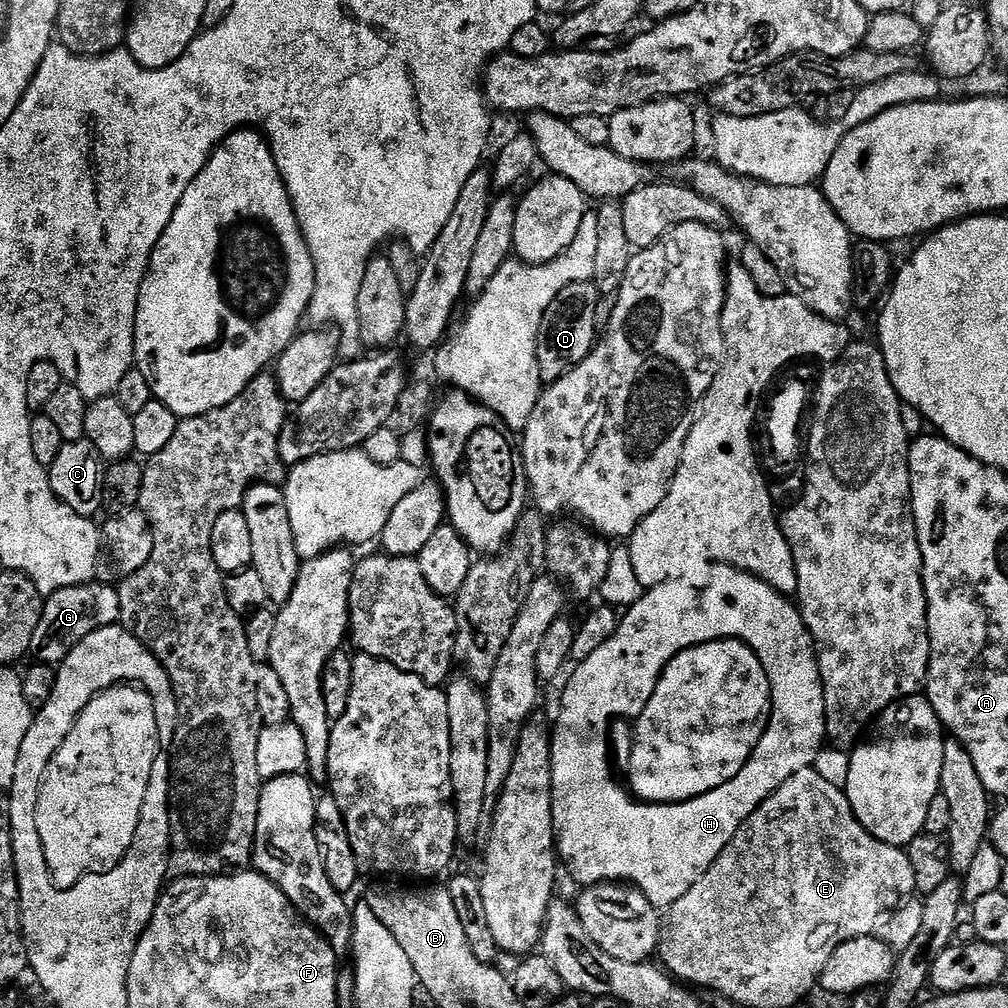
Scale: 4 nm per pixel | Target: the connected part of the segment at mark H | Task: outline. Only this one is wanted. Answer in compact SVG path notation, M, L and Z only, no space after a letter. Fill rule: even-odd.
M713 563L705 572L696 572L693 576L681 574L674 580L667 580L665 584L651 585L639 602L632 605L619 617L619 624L616 632L604 644L597 647L593 653L585 660L579 661L575 666L576 673L568 680L568 689L561 698L560 717L556 720L556 728L552 732L552 828L556 832L556 850L559 859L568 867L568 872L580 883L580 886L591 886L593 884L603 884L605 882L627 882L629 885L639 888L642 894L658 910L667 910L672 907L682 894L690 890L702 877L709 872L716 859L726 850L726 846L738 834L738 830L749 818L754 815L761 802L774 795L780 787L785 784L790 777L798 774L802 770L813 767L820 756L820 751L824 748L824 740L829 739L828 734L828 710L826 708L826 698L824 697L824 679L820 676L820 662L816 654L816 646L812 642L812 635L808 632L808 626L804 621L803 614L799 607L792 604L785 593L779 592L774 586L770 586L765 580L759 580L757 576L752 576L749 572L743 572L740 568L735 568L729 564ZM708 636L744 636L744 640L752 640L756 648L760 648L760 656L764 656L764 664L768 664L768 672L772 672L772 684L776 684L776 720L772 720L772 732L764 736L764 744L760 744L760 752L756 752L756 760L752 760L752 768L736 780L736 784L728 784L728 788L720 788L720 792L712 792L712 796L704 796L704 800L696 800L696 804L687 804L682 800L681 808L676 808L672 804L648 804L644 808L636 808L636 804L628 804L624 800L624 792L616 792L616 784L608 780L608 764L604 764L604 728L608 728L608 716L628 717L628 712L642 712L638 708L626 706L624 700L648 700L648 692L652 692L652 680L656 680L656 672L660 672L660 664L676 652L676 648L684 648L684 644L692 644L692 640L708 640Z

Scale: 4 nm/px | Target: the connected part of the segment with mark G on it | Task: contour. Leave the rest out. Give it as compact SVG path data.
M89 582L58 590L44 602L42 622L34 634L32 652L41 664L59 665L94 630L117 623L120 619L120 593L111 584Z

